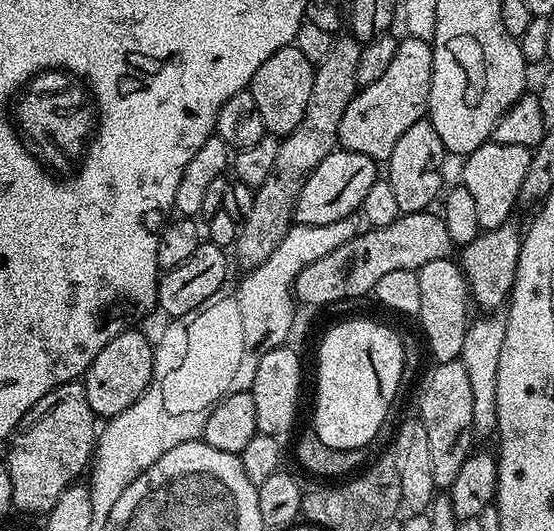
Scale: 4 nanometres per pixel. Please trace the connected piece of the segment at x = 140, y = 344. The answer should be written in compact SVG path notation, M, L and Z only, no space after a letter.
M127 327L115 335L92 359L84 374L84 384L88 395L88 407L92 407L95 418L109 419L128 411L140 395L149 387L154 366L154 345L140 330Z

